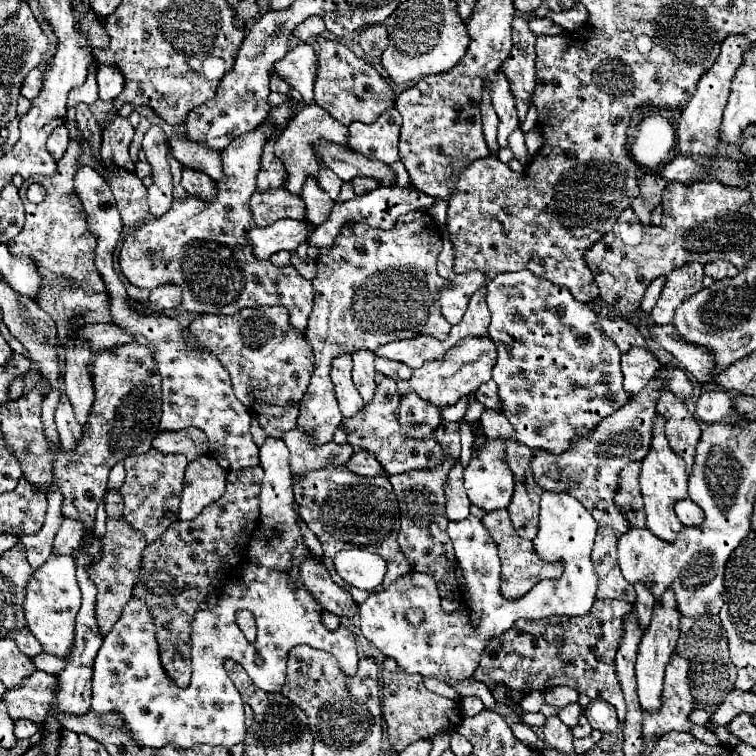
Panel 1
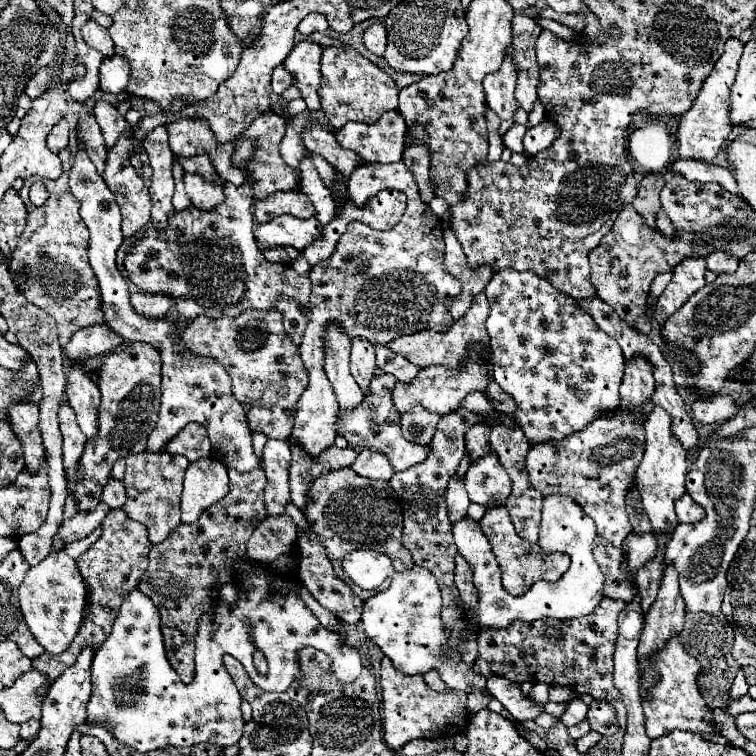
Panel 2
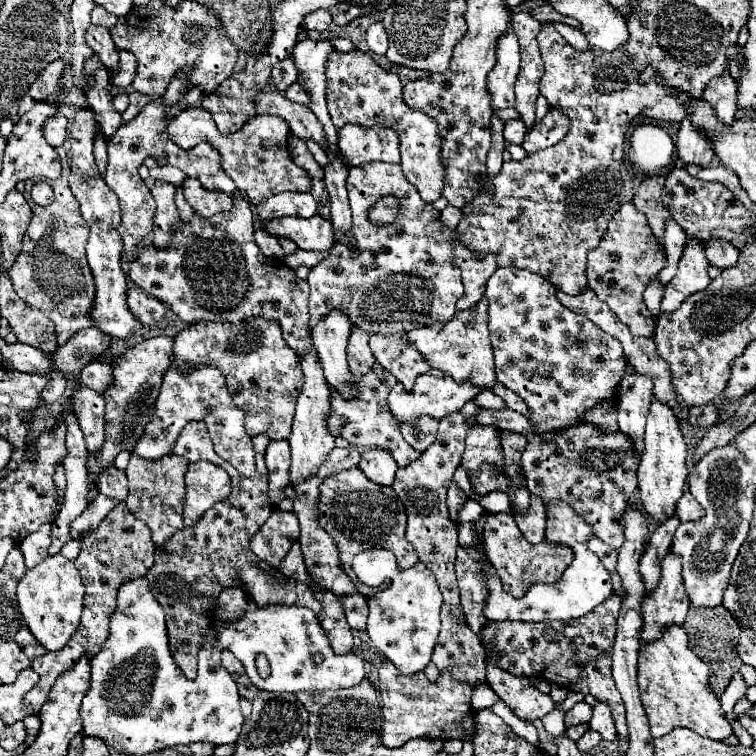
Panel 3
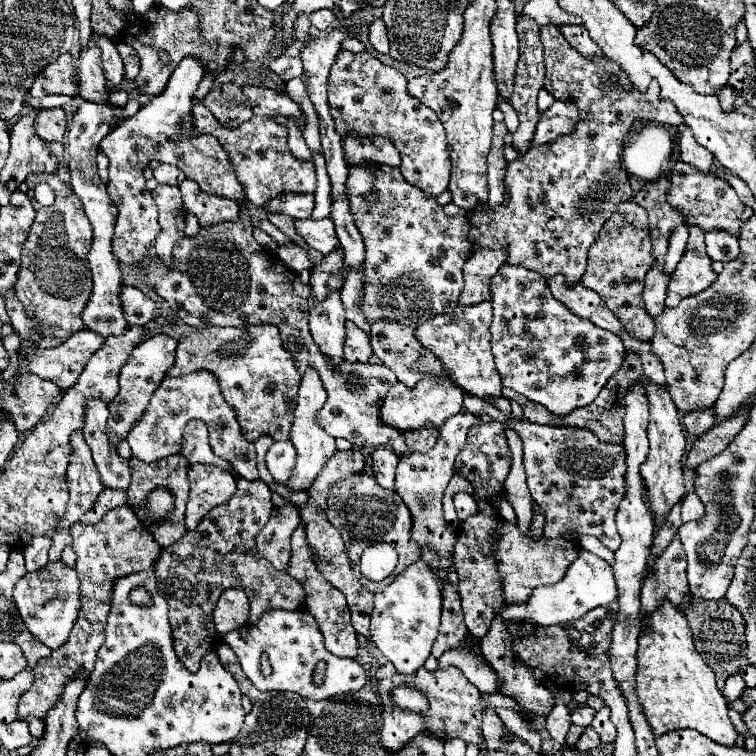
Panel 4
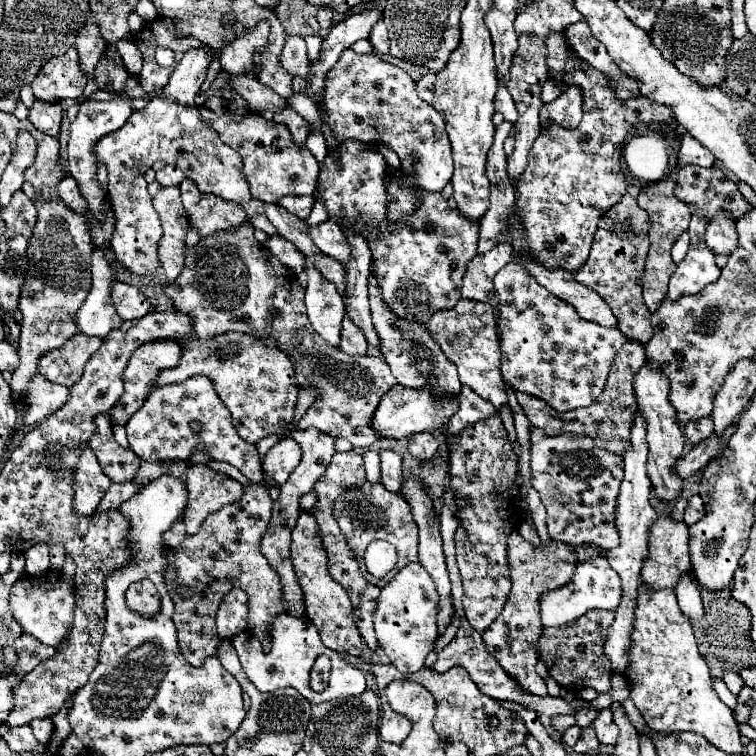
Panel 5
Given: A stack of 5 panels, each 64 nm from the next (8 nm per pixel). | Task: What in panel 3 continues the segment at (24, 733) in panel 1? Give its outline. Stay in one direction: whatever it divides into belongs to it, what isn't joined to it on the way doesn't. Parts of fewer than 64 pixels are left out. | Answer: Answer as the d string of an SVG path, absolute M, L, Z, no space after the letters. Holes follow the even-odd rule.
M30 714L24 718L24 724L26 724L26 732L28 732L28 744L30 744L30 742L34 742L34 738L40 732L40 718L36 714Z

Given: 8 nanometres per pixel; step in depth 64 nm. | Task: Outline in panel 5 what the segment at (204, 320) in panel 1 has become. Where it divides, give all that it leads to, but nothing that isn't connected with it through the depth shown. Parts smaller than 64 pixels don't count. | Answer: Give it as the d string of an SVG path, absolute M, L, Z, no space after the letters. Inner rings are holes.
M226 332L214 336L214 340L208 342L192 338L192 348L184 346L180 364L170 370L160 370L158 378L152 384L152 390L174 382L184 382L196 374L210 378L218 398L230 410L238 434L246 442L256 444L268 434L284 434L282 426L288 424L294 416L298 396L294 368L292 362L278 350L278 346L274 346L272 336L254 338L250 334Z

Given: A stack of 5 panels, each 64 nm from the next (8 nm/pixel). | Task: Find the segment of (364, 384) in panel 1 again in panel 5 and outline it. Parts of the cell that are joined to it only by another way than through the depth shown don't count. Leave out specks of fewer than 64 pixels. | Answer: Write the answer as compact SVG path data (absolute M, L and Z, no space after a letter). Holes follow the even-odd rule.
M346 314L342 320L342 332L340 332L340 348L352 356L362 356L368 350L366 338L362 334L362 330L358 330L358 326L354 326L354 322L350 320L350 316Z

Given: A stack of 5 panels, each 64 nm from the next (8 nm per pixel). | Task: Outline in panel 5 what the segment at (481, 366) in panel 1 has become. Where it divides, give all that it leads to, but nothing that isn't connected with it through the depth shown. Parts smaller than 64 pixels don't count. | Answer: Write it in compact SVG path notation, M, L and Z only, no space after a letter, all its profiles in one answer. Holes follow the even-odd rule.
M394 386L386 392L386 396L380 400L374 418L372 418L372 430L380 438L392 438L392 440L402 440L410 438L412 434L418 432L430 432L440 428L446 420L450 420L458 410L458 396L454 398L442 398L434 400L428 390L410 390L404 386Z

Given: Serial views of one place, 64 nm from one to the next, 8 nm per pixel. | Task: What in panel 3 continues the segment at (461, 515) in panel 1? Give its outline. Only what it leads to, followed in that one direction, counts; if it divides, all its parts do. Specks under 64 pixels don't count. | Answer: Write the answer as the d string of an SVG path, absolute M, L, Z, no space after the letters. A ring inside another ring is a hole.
M452 486L450 490L448 490L448 510L450 510L450 516L452 516L452 520L456 520L456 514L458 514L458 510L460 510L460 506L466 502L466 494L458 488L458 486Z

